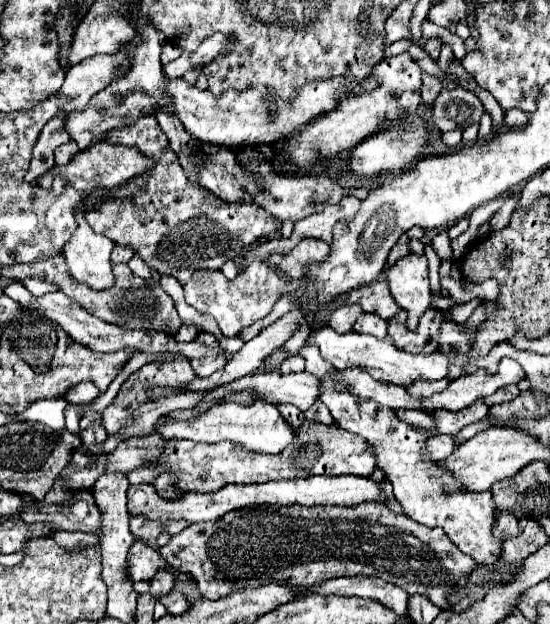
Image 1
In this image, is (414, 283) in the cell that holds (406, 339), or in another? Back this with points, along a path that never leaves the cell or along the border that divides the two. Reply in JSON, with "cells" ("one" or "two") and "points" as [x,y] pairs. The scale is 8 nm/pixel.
{"cells":"two","points":[[401,309],[407,312],[407,318],[405,323],[406,328],[408,330],[415,330],[419,326],[419,321],[423,318],[423,315],[429,309]]}

